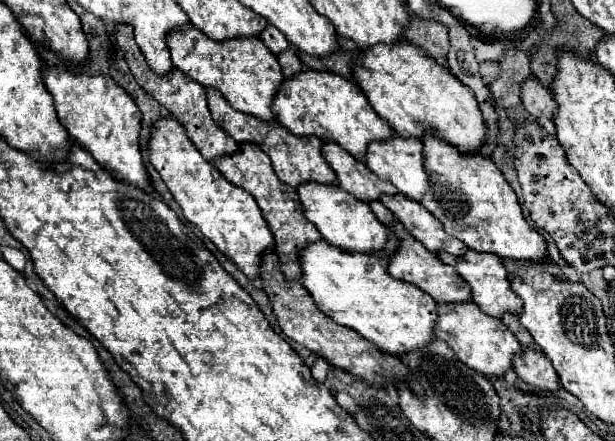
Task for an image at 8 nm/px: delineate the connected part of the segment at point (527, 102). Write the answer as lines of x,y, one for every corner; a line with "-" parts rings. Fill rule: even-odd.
529,78
523,84
523,92
521,92
521,100
525,110
533,116
533,118
555,118
557,112
557,102
553,100
553,94
549,90
545,90
537,78

